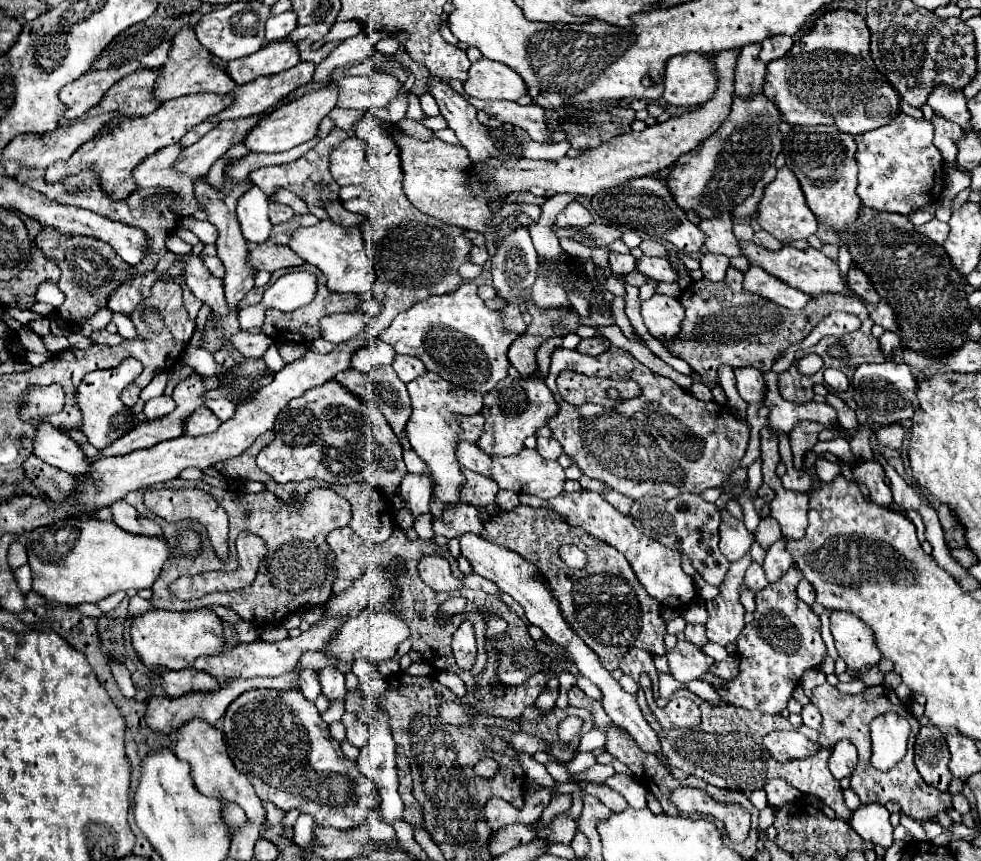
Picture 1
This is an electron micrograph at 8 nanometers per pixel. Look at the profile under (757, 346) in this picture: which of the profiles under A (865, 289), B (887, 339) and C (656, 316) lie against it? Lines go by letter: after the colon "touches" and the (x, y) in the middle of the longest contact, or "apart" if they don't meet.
A: touches (858, 297)
B: touches (881, 349)
C: touches (680, 321)

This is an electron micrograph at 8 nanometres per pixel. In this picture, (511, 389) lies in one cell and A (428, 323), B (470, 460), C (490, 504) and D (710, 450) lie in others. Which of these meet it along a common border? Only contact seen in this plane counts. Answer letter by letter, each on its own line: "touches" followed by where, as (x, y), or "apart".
A: touches (496, 385)
B: touches (482, 451)
C: apart
D: touches (554, 400)

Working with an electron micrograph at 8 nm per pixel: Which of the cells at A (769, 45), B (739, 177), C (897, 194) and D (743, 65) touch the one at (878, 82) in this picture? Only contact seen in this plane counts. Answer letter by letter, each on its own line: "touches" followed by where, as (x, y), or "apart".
A: touches (782, 55)
B: touches (774, 104)
C: touches (879, 126)
D: touches (763, 78)

